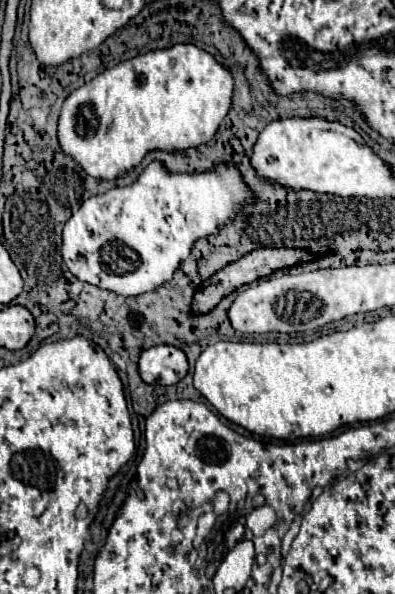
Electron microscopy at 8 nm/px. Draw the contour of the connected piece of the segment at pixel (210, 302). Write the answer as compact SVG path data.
M256 249L256 251L250 251L250 253L244 255L242 259L234 261L234 263L228 263L224 269L216 271L210 279L206 279L206 281L198 287L198 291L196 291L194 299L192 299L192 313L194 313L194 315L208 313L208 311L212 311L212 309L220 303L222 297L230 295L232 291L240 289L242 285L252 283L254 279L266 277L266 275L274 273L276 269L292 267L292 265L296 265L296 263L300 263L300 261L308 261L308 259L312 259L312 255L306 253L306 251L302 251L302 249Z

